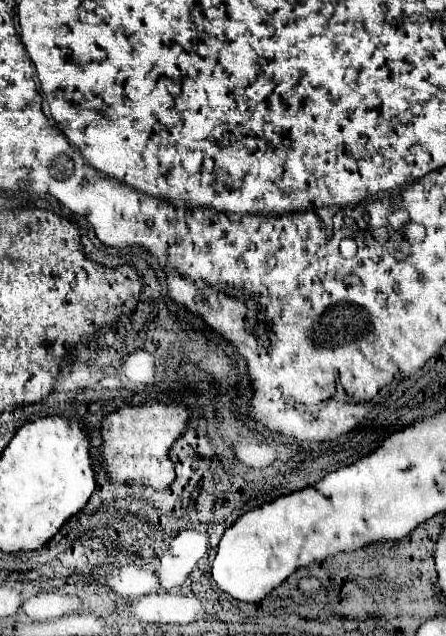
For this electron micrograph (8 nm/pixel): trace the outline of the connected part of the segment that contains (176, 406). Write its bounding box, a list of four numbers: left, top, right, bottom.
[102,400,190,490]

